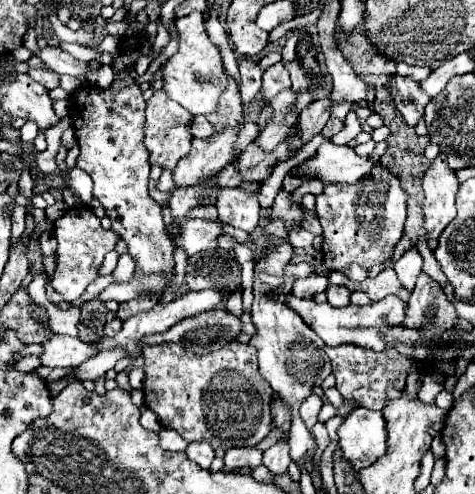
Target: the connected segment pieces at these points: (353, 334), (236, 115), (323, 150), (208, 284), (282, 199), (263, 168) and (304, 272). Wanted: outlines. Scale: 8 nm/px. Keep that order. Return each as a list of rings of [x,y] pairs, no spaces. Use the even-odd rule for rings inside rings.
[[[292,295],[280,297],[284,303],[288,303],[300,317],[304,317],[304,323],[310,325],[325,345],[358,345],[372,351],[388,351],[396,349],[398,353],[404,353],[406,357],[416,359],[416,363],[428,361],[428,345],[424,345],[424,337],[416,333],[416,329],[404,329],[404,313],[408,309],[408,303],[402,301],[396,295],[388,295],[382,301],[368,303],[368,305],[346,305],[346,307],[332,307],[328,303],[316,303],[310,299],[296,299]]]
[[[230,79],[226,91],[220,97],[218,109],[208,115],[208,121],[214,125],[216,133],[224,131],[226,127],[240,127],[242,125],[242,101],[240,101],[234,79]]]
[[[332,141],[320,145],[314,159],[302,163],[296,171],[300,177],[318,177],[328,183],[356,183],[378,167],[378,161],[360,157],[350,147],[338,147]]]
[[[212,249],[188,257],[186,283],[192,291],[234,289],[240,285],[240,265],[234,251]]]
[[[280,189],[280,193],[276,195],[272,207],[270,207],[270,215],[268,221],[276,221],[280,219],[286,227],[286,233],[290,235],[292,229],[300,229],[302,221],[304,221],[304,207],[292,201],[292,193],[286,193],[284,189]]]
[[[286,141],[280,143],[280,147],[276,147],[270,153],[258,151],[258,147],[254,147],[254,143],[250,143],[236,163],[226,165],[220,171],[210,197],[206,197],[202,203],[214,205],[214,197],[216,197],[220,187],[236,187],[238,181],[264,181],[270,173],[270,165],[274,165],[274,161],[278,157],[286,157],[286,153],[288,153]]]
[[[296,263],[296,265],[290,265],[290,267],[286,267],[286,275],[296,275],[296,279],[300,279],[300,277],[308,277],[308,275],[312,275],[312,273],[316,273],[308,263]]]

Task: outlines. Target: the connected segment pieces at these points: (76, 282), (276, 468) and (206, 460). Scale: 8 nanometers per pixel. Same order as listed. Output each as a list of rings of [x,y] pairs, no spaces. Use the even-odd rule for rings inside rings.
[[[86,205],[72,207],[58,221],[54,221],[54,235],[58,241],[58,249],[56,249],[56,263],[58,265],[52,275],[52,287],[68,303],[72,303],[98,277],[98,269],[104,261],[104,255],[114,249],[114,245],[120,237],[112,229],[104,229],[100,225],[100,219]]]
[[[286,437],[278,439],[270,449],[264,451],[264,461],[262,461],[274,475],[280,475],[288,469],[290,465],[290,453],[288,453],[288,441]]]
[[[190,443],[186,449],[186,455],[196,461],[202,469],[210,469],[210,463],[214,459],[214,449],[208,443]]]

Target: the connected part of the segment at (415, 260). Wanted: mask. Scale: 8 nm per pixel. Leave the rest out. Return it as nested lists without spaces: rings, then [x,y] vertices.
[[[410,249],[406,251],[396,263],[394,263],[394,271],[402,283],[402,287],[406,291],[412,291],[414,289],[414,283],[416,283],[416,277],[418,273],[422,271],[422,257],[416,249]]]

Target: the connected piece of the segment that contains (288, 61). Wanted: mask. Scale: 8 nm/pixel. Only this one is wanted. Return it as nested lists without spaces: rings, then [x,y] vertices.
[[[306,25],[304,29],[288,33],[282,49],[282,63],[290,73],[292,89],[308,89],[312,91],[314,99],[330,95],[332,79],[326,71],[316,25]]]

